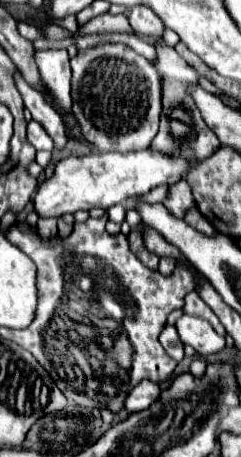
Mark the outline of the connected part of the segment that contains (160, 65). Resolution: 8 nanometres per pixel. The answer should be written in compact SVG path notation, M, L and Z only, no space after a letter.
M157 38L155 42L157 58L155 58L155 68L163 76L163 110L161 110L161 122L159 122L159 132L151 142L153 150L161 150L165 154L179 154L185 156L187 160L205 160L209 158L221 144L215 136L215 132L201 120L201 114L197 112L193 104L193 96L187 92L187 84L197 84L199 74L175 52L175 48L167 46L163 38Z

